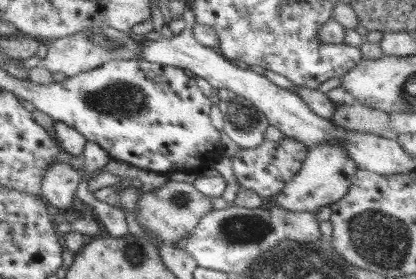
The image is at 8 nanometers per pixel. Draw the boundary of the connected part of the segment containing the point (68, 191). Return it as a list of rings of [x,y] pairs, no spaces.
[[[51,162],[41,182],[41,197],[53,211],[63,212],[77,205],[76,189],[80,173],[63,162]]]

